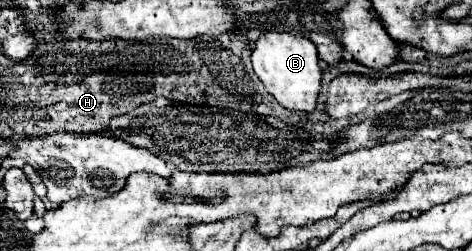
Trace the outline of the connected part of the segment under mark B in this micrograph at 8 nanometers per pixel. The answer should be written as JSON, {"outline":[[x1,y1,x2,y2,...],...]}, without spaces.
{"outline":[[265,32,257,42,251,54,253,70,259,80,265,84,267,92,287,110,313,112,317,96,321,92,321,68,315,44,303,36,289,32]]}

